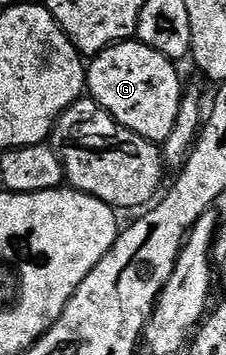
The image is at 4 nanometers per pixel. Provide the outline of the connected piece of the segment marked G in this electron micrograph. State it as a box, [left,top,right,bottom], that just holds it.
[87,40,185,144]

